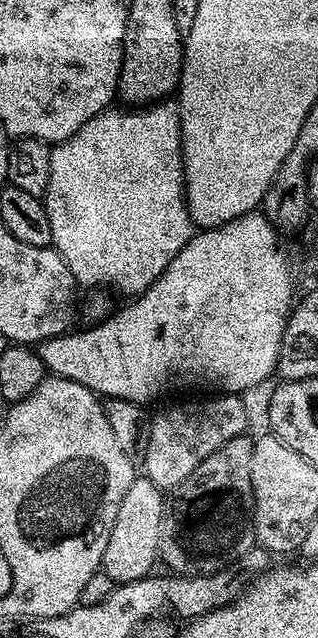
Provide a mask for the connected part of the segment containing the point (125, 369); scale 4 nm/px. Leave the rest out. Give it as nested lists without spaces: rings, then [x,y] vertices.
[[[261,212],[244,214],[222,226],[216,226],[210,230],[202,229],[200,232],[194,233],[193,237],[189,239],[189,243],[179,252],[179,256],[175,256],[175,260],[171,260],[171,264],[167,264],[165,271],[143,293],[126,301],[129,303],[122,310],[114,309],[108,318],[102,318],[96,324],[89,324],[93,326],[87,327],[86,330],[74,329],[72,332],[60,334],[58,338],[49,338],[46,342],[40,343],[39,353],[46,371],[58,378],[75,380],[102,399],[118,398],[142,404],[150,404],[149,402],[155,401],[156,398],[163,397],[168,390],[181,390],[184,386],[194,386],[197,390],[205,390],[201,392],[244,395],[244,390],[249,390],[252,386],[267,381],[271,376],[274,377],[277,369],[277,357],[281,351],[283,332],[287,328],[287,320],[293,313],[295,305],[293,293],[297,290],[297,278],[293,275],[293,262],[289,259],[288,252],[281,247],[280,237],[282,238],[282,235],[277,227],[272,226],[268,218]]]

